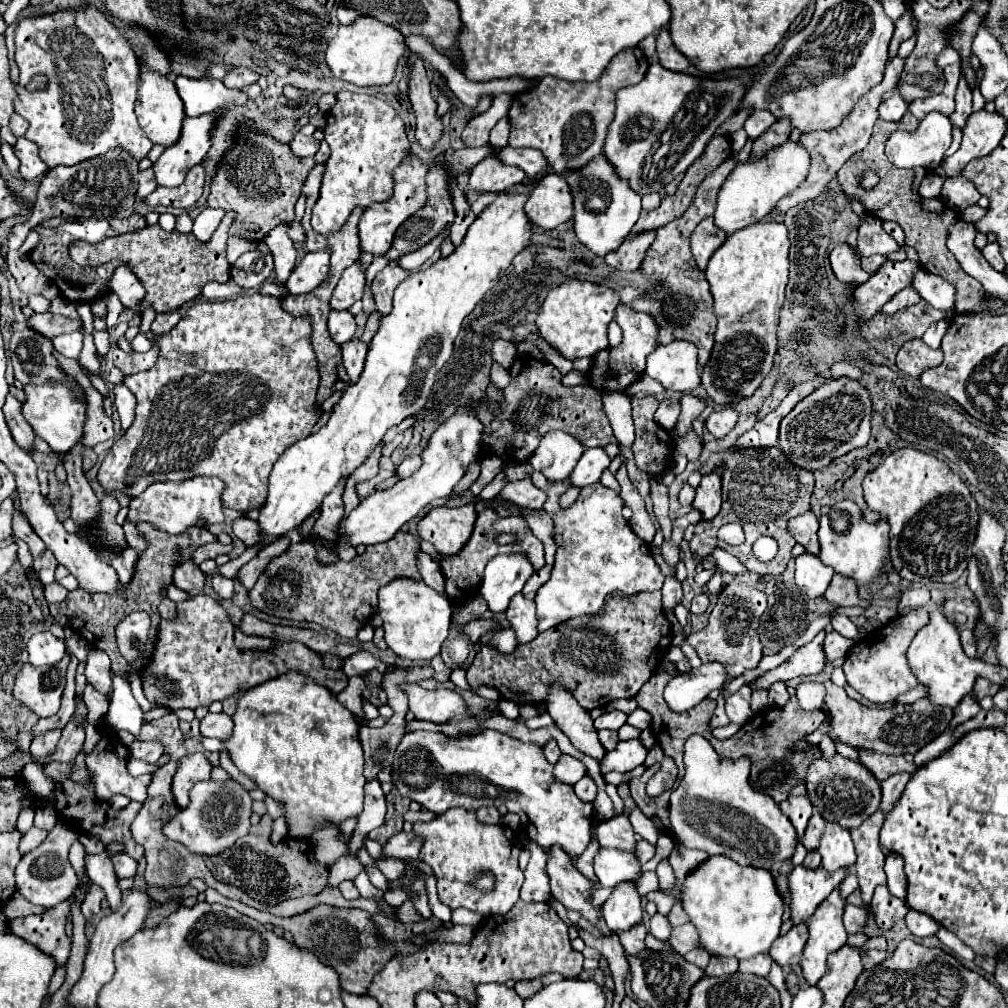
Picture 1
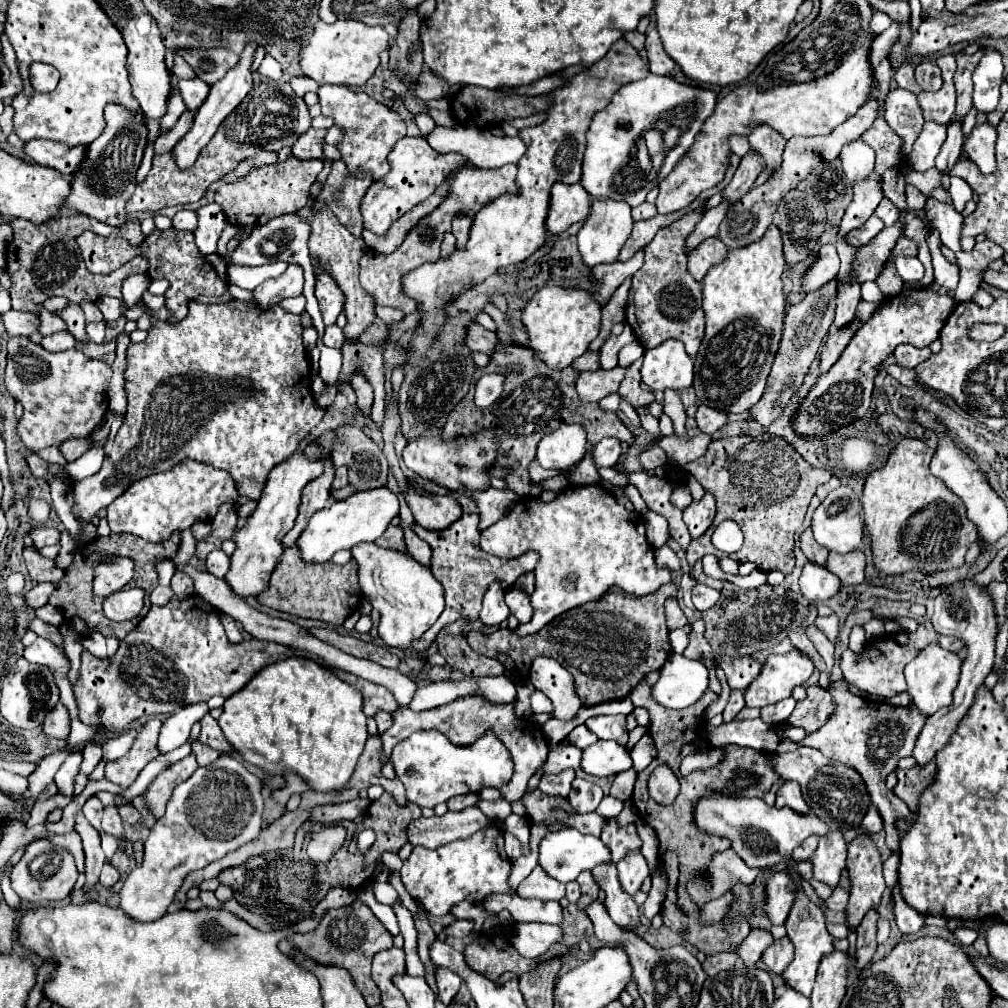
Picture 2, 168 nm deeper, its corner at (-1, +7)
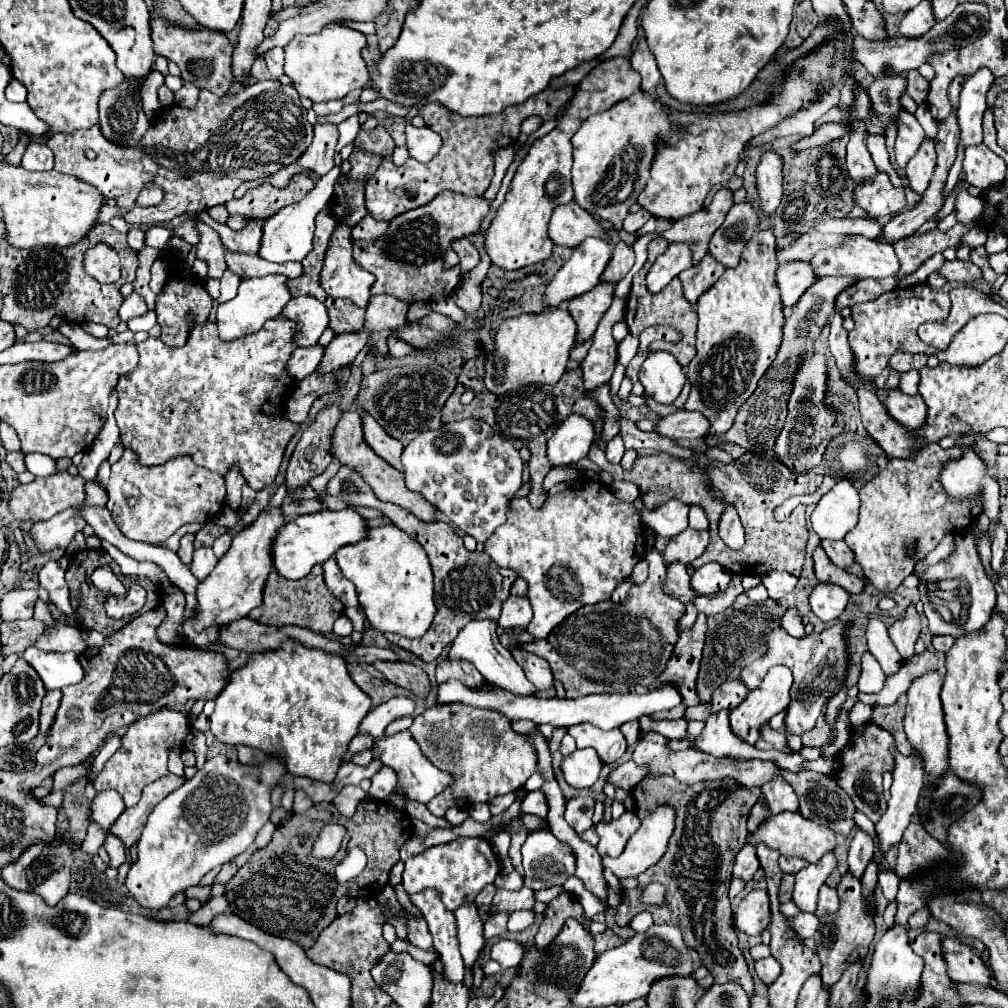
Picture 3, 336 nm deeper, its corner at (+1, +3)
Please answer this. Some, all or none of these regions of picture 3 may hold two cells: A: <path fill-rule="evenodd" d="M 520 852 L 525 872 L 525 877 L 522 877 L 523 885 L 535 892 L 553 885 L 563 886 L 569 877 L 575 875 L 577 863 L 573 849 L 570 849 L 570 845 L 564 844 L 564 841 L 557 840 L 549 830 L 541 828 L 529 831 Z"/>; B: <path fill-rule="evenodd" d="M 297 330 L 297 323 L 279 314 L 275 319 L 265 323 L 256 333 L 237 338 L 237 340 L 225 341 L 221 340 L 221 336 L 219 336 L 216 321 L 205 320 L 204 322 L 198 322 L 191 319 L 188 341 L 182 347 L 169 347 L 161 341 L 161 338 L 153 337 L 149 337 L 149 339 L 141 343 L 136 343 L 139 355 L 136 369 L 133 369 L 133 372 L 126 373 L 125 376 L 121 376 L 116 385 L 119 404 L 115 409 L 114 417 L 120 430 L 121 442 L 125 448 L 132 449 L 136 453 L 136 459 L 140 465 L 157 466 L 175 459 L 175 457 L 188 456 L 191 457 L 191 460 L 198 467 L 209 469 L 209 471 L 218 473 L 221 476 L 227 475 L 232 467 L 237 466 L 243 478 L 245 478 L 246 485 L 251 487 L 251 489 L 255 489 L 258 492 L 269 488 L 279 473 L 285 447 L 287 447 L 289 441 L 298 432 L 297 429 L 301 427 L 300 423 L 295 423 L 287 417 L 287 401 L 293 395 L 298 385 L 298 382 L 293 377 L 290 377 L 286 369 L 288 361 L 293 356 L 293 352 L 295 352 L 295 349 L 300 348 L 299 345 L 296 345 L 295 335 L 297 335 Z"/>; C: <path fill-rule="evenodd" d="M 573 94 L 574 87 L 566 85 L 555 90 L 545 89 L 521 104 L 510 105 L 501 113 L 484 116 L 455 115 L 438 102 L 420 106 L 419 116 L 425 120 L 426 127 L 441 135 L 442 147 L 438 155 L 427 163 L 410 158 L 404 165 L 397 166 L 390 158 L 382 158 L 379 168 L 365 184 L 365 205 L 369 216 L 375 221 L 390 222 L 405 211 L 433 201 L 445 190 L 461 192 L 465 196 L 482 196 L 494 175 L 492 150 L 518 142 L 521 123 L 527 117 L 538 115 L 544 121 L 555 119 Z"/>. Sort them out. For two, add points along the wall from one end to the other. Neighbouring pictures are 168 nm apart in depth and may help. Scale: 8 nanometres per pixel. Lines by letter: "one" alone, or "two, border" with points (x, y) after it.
A: one
B: one
C: one

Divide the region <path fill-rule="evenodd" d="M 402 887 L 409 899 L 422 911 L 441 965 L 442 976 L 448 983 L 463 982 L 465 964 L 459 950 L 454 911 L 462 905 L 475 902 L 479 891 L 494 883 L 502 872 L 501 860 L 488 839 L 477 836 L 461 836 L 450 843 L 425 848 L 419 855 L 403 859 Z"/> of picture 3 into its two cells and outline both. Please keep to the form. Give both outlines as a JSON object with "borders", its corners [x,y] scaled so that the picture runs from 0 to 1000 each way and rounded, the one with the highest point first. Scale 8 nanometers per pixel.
{"borders":[[[[457,829],[446,836],[422,841],[416,848],[400,852],[399,880],[405,889],[415,888],[423,882],[434,884],[441,901],[450,905],[458,898],[471,895],[475,884],[490,876],[498,865],[497,853],[484,832],[473,829]]],[[[430,882],[406,889],[406,892],[421,908],[428,925],[430,940],[438,957],[440,972],[449,976],[459,974],[462,960],[455,942],[450,905],[440,900],[434,884]]]]}

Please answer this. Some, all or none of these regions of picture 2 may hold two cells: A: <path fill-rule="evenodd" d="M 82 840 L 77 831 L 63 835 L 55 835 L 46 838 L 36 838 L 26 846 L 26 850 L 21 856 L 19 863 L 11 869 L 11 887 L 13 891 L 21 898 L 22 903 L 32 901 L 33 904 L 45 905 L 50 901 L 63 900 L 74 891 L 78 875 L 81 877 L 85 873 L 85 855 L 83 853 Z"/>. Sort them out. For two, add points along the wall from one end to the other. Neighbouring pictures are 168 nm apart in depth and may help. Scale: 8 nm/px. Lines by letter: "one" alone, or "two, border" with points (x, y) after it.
A: two, border (48, 839), (59, 846), (63, 846), (68, 851), (79, 873)

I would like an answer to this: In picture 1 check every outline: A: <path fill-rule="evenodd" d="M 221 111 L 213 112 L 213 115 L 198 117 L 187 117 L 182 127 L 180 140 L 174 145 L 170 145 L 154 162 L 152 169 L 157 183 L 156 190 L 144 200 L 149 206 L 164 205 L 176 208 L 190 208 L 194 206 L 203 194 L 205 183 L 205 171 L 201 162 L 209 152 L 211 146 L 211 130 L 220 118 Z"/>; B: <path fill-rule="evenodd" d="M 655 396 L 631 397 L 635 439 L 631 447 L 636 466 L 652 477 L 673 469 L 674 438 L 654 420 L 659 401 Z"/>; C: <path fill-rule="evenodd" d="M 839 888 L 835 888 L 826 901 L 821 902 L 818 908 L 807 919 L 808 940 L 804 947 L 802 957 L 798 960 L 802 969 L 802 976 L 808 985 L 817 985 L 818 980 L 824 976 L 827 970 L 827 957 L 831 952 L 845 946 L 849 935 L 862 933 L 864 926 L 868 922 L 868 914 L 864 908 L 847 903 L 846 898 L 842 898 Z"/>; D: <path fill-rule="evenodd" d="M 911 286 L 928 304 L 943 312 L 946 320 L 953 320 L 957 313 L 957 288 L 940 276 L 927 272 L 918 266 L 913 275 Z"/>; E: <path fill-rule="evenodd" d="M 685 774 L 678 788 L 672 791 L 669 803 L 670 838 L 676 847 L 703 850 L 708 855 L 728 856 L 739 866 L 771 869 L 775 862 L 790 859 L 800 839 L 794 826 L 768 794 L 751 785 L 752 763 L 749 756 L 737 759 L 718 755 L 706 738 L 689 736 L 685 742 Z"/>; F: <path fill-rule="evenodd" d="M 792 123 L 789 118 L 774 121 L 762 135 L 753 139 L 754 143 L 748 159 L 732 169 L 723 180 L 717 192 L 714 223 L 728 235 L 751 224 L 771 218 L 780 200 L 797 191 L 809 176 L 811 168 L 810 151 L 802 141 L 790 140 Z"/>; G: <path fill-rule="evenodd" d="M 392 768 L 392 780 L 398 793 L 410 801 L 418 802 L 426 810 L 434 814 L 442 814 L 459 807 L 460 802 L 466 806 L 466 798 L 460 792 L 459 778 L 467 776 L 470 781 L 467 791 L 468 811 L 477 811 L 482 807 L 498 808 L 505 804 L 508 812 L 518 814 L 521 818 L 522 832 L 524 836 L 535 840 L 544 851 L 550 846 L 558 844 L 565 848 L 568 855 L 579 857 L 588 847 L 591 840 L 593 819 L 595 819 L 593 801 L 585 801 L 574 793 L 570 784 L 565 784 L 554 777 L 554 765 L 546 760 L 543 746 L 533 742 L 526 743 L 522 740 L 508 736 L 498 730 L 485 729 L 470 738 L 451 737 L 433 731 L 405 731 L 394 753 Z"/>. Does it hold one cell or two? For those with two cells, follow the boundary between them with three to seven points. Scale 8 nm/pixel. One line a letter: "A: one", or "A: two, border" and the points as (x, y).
A: two, border (200, 164), (194, 165), (179, 185), (157, 186)
B: one
C: two, border (847, 903), (844, 907), (842, 921), (848, 935)
D: one
E: one
F: two, border (788, 138), (761, 153), (751, 153)
G: one

